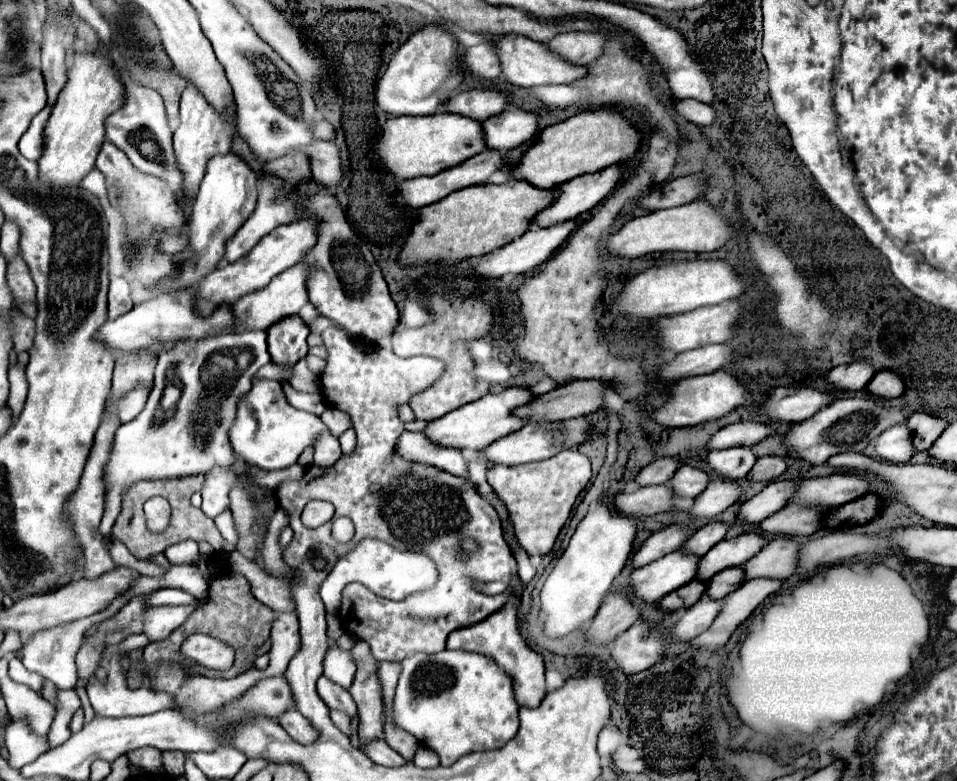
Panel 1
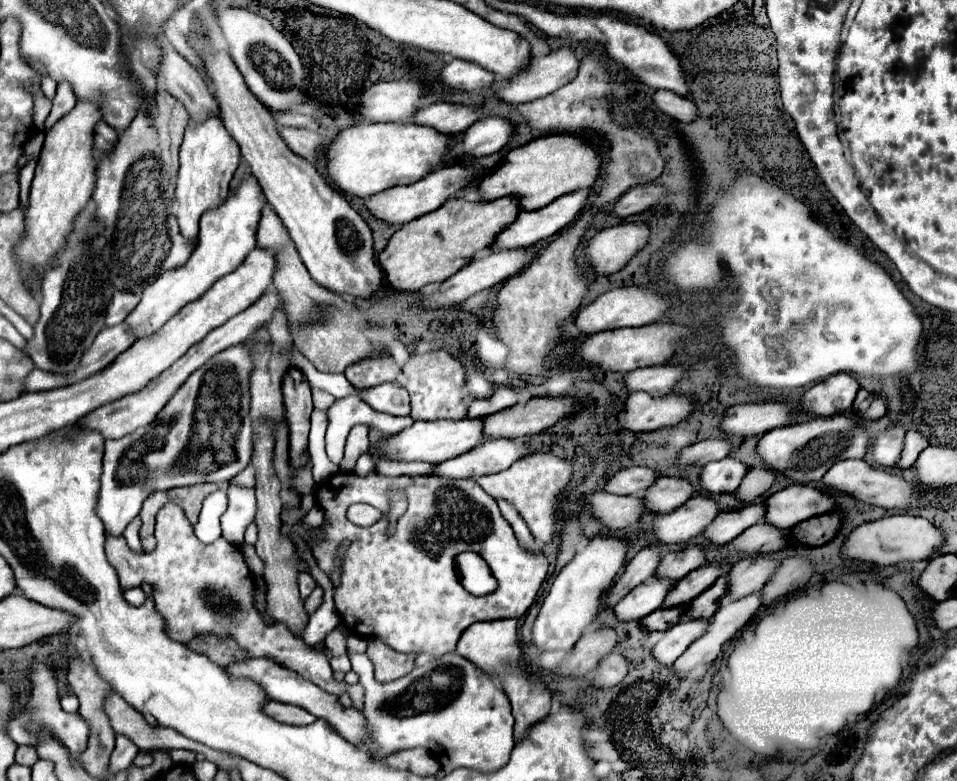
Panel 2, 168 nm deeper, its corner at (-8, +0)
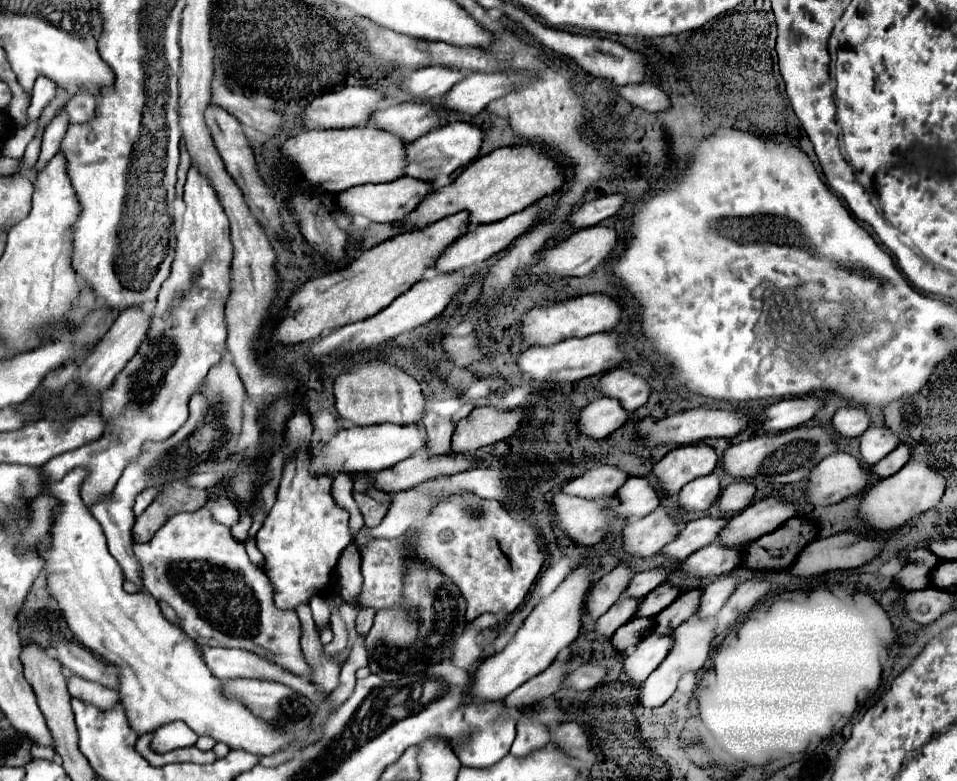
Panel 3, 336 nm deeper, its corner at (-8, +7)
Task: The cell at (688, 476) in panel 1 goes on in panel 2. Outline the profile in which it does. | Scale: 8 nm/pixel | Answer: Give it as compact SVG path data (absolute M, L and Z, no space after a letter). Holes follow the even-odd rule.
M658 478L652 488L642 492L642 504L648 512L666 514L676 510L694 494L694 488L684 478Z

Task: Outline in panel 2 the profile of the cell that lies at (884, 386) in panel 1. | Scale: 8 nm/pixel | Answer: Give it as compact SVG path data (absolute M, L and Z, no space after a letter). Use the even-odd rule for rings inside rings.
M860 390L854 404L852 404L854 412L864 418L864 420L878 420L886 414L886 402L882 396L874 396L866 390Z

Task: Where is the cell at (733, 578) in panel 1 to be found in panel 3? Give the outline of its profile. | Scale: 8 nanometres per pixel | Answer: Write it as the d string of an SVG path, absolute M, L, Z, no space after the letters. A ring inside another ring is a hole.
M690 589L682 593L672 605L668 605L662 613L656 615L656 633L672 633L680 623L690 619L700 609L700 589Z

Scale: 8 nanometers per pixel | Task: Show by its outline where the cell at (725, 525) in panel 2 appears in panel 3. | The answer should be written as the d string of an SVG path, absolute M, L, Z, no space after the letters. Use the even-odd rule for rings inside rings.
M700 517L700 519L694 519L690 523L686 523L686 527L676 537L676 541L668 543L662 551L676 561L684 561L688 555L692 555L700 547L714 543L728 521L730 521L728 517Z

